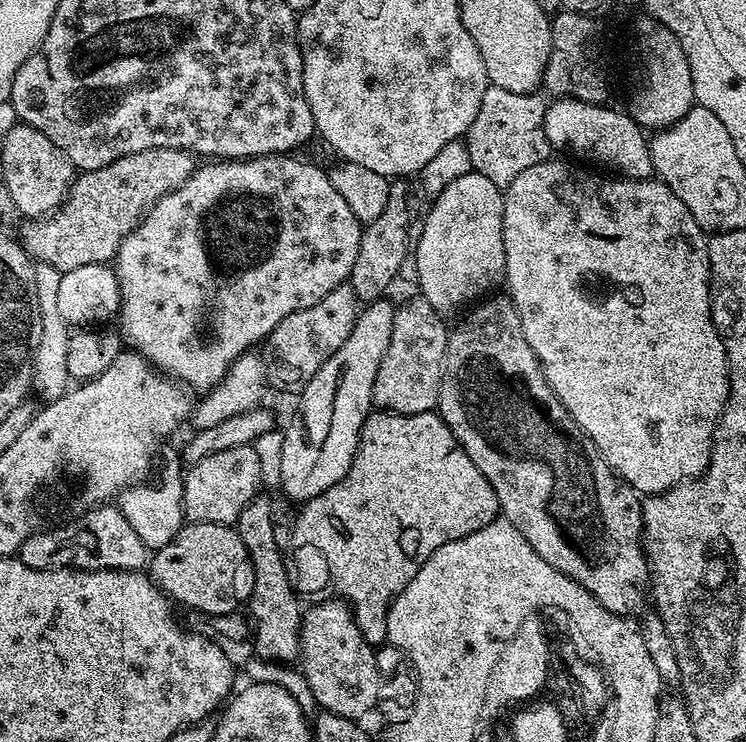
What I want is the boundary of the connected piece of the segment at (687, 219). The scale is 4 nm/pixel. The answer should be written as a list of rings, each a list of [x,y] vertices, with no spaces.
[[[549,158],[546,162],[538,162],[538,166],[530,166],[530,170],[522,170],[522,174],[518,174],[518,178],[514,178],[514,182],[510,182],[504,192],[504,245],[506,246],[504,280],[506,285],[508,284],[506,292],[507,295],[512,297],[514,306],[518,310],[518,318],[522,322],[522,334],[526,338],[526,342],[530,342],[530,350],[534,350],[534,354],[540,359],[546,382],[554,390],[554,394],[560,399],[562,406],[566,406],[566,410],[574,418],[574,422],[578,422],[580,429],[592,439],[594,446],[600,451],[600,457],[611,466],[613,472],[625,484],[628,484],[636,493],[643,494],[645,497],[657,496],[659,492],[670,490],[684,480],[695,480],[697,476],[701,476],[708,469],[714,430],[728,401],[728,355],[722,346],[722,338],[712,321],[712,271],[708,261],[709,237],[704,229],[698,226],[698,222],[694,222],[694,214],[690,214],[690,210],[686,210],[682,198],[678,198],[678,194],[674,194],[674,190],[667,188],[663,180],[659,178],[646,180],[615,178],[616,180],[611,180],[608,177],[611,175],[600,174],[604,176],[595,176],[592,172],[583,172],[582,169],[575,168],[575,166],[580,167],[575,163],[572,163],[572,165],[567,164],[567,162],[572,163],[564,158]]]

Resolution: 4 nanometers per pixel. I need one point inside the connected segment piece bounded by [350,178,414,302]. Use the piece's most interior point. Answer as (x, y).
(383, 246)

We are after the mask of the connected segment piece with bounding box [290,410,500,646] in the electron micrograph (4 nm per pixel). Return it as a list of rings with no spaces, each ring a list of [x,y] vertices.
[[[376,410],[366,418],[366,422],[362,426],[356,457],[346,478],[342,478],[342,482],[330,486],[330,490],[303,501],[299,508],[300,513],[297,514],[296,521],[292,524],[291,563],[293,565],[296,563],[298,567],[304,568],[304,576],[308,580],[314,579],[320,571],[324,571],[325,578],[332,583],[332,588],[336,591],[333,593],[337,597],[343,598],[355,614],[358,630],[362,630],[362,638],[366,638],[368,644],[380,646],[380,643],[383,645],[388,638],[386,616],[392,600],[407,586],[410,578],[414,578],[414,574],[418,574],[418,570],[426,562],[426,558],[430,558],[430,554],[434,554],[434,550],[438,550],[438,546],[446,546],[446,542],[466,538],[466,534],[474,534],[474,530],[482,530],[482,526],[490,526],[493,520],[497,519],[500,503],[490,482],[486,482],[482,470],[478,470],[478,466],[474,466],[474,462],[470,462],[470,458],[460,449],[460,443],[454,438],[454,434],[446,426],[444,419],[435,411],[413,416],[397,416],[391,412]]]

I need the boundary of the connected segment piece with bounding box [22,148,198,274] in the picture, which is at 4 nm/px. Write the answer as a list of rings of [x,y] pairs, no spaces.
[[[151,148],[138,150],[138,154],[126,154],[122,158],[112,160],[110,166],[102,166],[98,170],[80,172],[73,179],[68,190],[66,202],[55,212],[43,217],[27,221],[22,235],[24,251],[33,261],[54,266],[61,274],[70,270],[78,270],[78,266],[91,264],[108,264],[115,257],[118,246],[143,220],[149,208],[153,208],[166,194],[170,194],[186,178],[196,173],[198,160],[186,150],[173,148]]]

